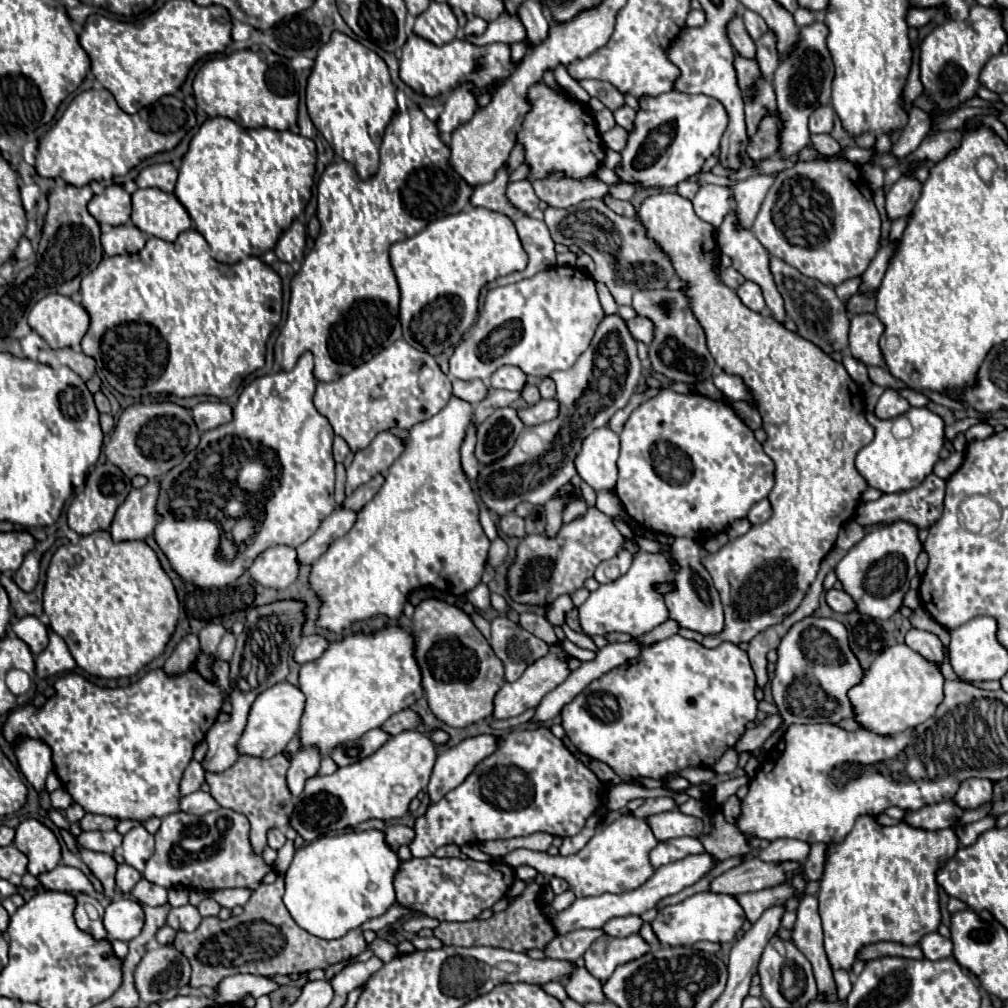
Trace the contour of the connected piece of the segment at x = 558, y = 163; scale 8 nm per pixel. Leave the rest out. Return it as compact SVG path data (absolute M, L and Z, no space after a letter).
M538 82L528 92L530 112L526 112L516 142L524 148L524 164L528 164L528 180L548 178L552 172L562 172L566 178L586 180L596 176L606 156L604 142L598 134L594 118L584 104L570 98L560 86L550 88Z

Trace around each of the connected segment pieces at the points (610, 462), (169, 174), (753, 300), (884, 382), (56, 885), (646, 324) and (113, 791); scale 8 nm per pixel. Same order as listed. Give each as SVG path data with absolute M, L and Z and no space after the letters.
M610 428L594 430L582 446L576 458L576 470L584 482L588 482L596 492L614 490L616 484L616 460L618 460L618 436Z
M152 164L138 174L136 184L138 184L138 188L154 186L164 192L174 192L176 178L178 178L178 172L172 164Z
M746 280L738 290L736 290L738 298L742 300L744 306L748 306L750 310L754 312L766 312L766 302L764 302L764 296L762 296L762 290L758 288L758 284Z
M870 366L868 368L868 374L870 374L870 380L882 388L888 388L888 386L894 386L894 388L902 388L904 384L898 382L886 368L878 368L878 366Z
M58 864L54 870L44 872L38 876L46 890L58 890L58 892L70 892L70 894L94 894L92 882L86 878L86 874L78 868L70 868L66 864Z
M636 316L634 320L628 322L628 330L632 332L632 336L644 344L650 344L650 340L654 340L654 324L650 324L650 320L646 320L646 316Z
M216 660L216 682L206 682L194 668L176 678L166 676L164 670L152 670L138 682L114 690L98 688L78 674L66 674L56 680L56 696L50 698L42 710L24 706L10 712L4 724L4 738L14 742L16 736L26 734L44 740L52 748L52 760L62 786L86 812L114 816L116 820L130 818L136 822L146 822L152 816L162 818L178 810L182 772L192 760L194 746L204 740L206 732L216 722L224 704L224 692L228 692L228 670L228 662Z

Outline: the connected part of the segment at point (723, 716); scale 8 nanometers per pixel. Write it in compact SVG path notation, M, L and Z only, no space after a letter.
M676 634L644 648L638 662L614 668L594 680L562 708L562 728L582 754L606 762L622 780L628 776L662 780L690 766L718 762L720 756L740 740L746 722L756 718L758 702L754 688L756 678L748 654L736 644L722 642L716 648L704 648Z

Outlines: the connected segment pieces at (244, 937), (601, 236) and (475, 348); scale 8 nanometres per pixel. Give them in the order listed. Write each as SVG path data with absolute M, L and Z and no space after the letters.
M278 874L274 884L260 884L252 898L246 902L244 912L240 916L230 916L228 920L220 918L204 918L202 924L194 932L178 932L174 942L170 944L172 948L178 948L192 966L192 978L190 986L214 986L222 978L232 976L232 974L302 974L310 972L316 968L328 968L330 964L348 960L352 956L358 956L366 950L372 950L382 962L390 962L394 956L398 956L398 950L394 944L388 940L372 940L366 944L362 932L364 928L380 930L396 922L396 914L406 916L406 908L400 904L394 904L390 908L390 914L384 914L376 920L368 920L362 928L350 930L346 936L338 940L322 940L316 936L310 936L306 930L302 930L290 912L286 910L284 902L284 878Z
M584 200L578 206L570 206L566 210L546 208L544 220L556 244L564 244L566 232L570 232L572 244L592 256L592 260L596 262L594 280L600 280L608 286L616 304L630 304L632 294L638 292L640 286L644 286L644 290L664 288L668 280L674 278L670 260L652 240L646 238L642 224L638 224L634 218L618 216L616 212L606 208L602 200Z
M554 266L514 284L488 290L484 310L470 334L454 348L448 374L458 380L488 382L500 366L518 366L530 376L548 376L554 370L572 368L588 348L604 310L594 280L584 270Z

